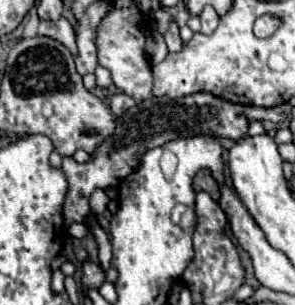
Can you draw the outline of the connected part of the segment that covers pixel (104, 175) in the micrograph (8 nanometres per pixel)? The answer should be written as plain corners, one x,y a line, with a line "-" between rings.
193,93
179,99
169,97
151,97
137,105
135,113
125,113
115,117
115,131
97,149
91,153
87,163
75,163
73,157
63,157
63,173
69,183
69,191
63,205
65,225
71,223
85,223
85,219
93,217
89,209
89,197
95,189
105,189
117,185
123,177
127,177
139,165
139,155
153,147
159,147
177,137
191,137
191,135
211,135
211,137
227,137
227,139
241,139
247,133
249,119
245,117
245,107
227,103
223,99
215,99
215,95
207,93

